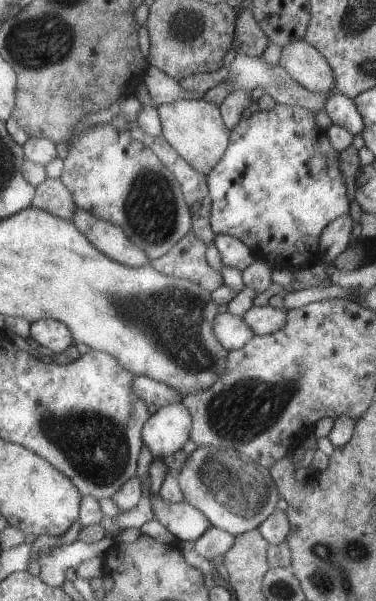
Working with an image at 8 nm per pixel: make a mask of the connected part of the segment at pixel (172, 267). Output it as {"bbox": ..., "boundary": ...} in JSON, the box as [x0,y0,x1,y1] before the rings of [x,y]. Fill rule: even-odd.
{"bbox":[149,229,224,292],"boundary":[[[191,229],[191,232],[187,236],[183,236],[167,254],[157,260],[150,260],[149,265],[165,276],[189,280],[189,282],[213,292],[224,284],[224,279],[207,263],[206,251],[206,244],[201,242]]]}

